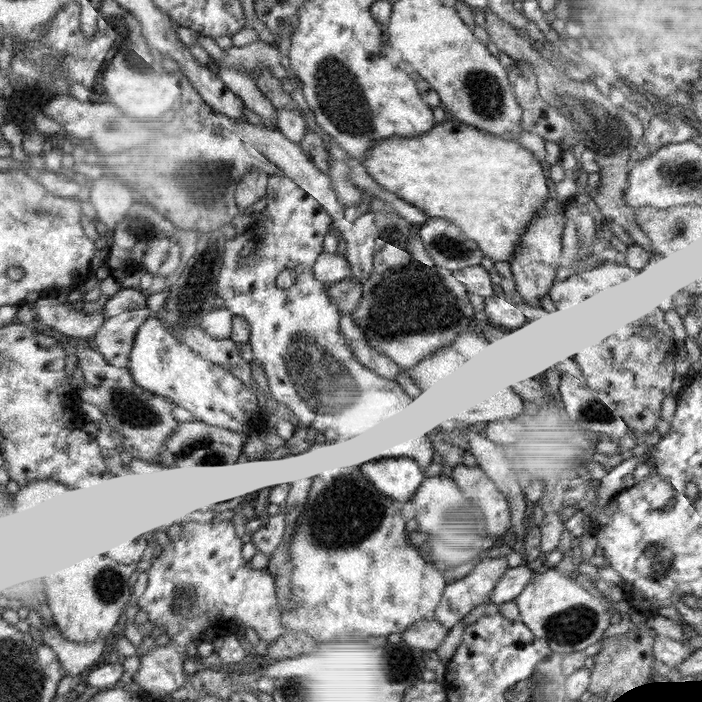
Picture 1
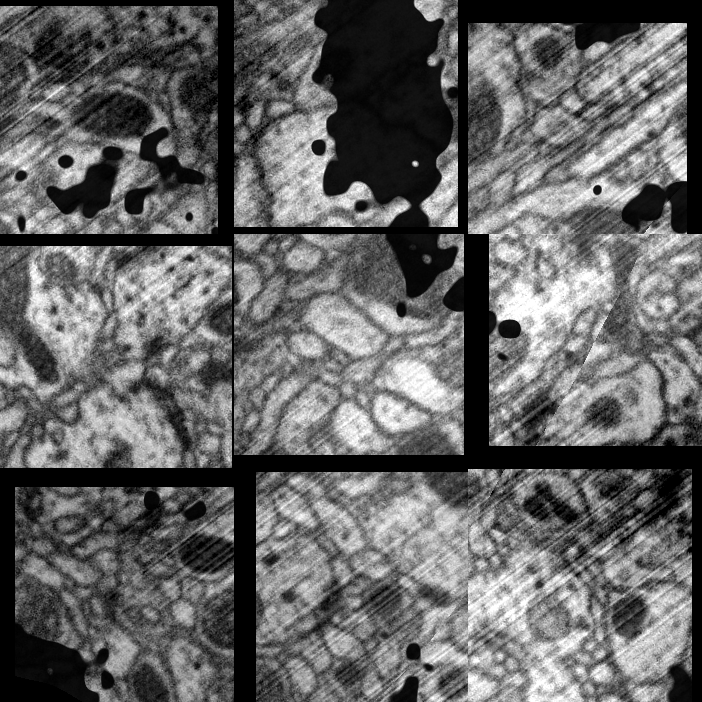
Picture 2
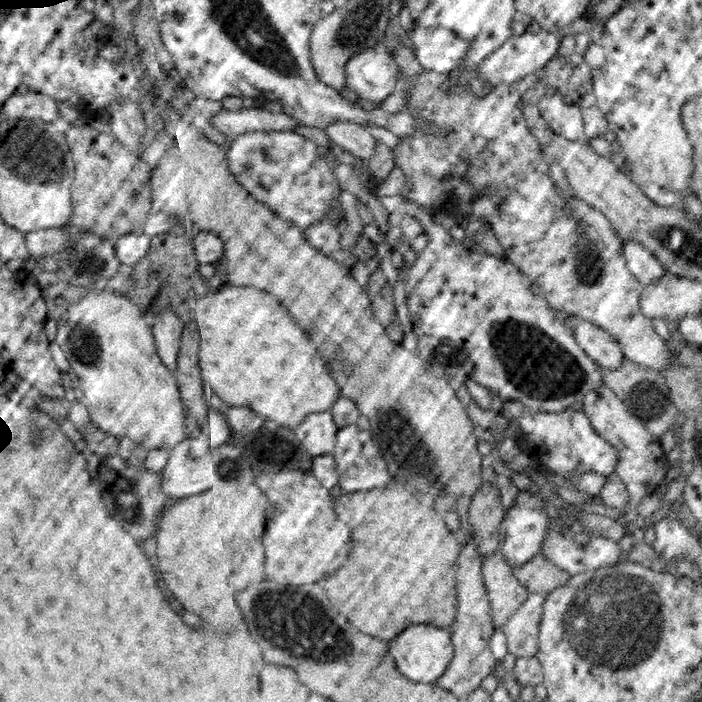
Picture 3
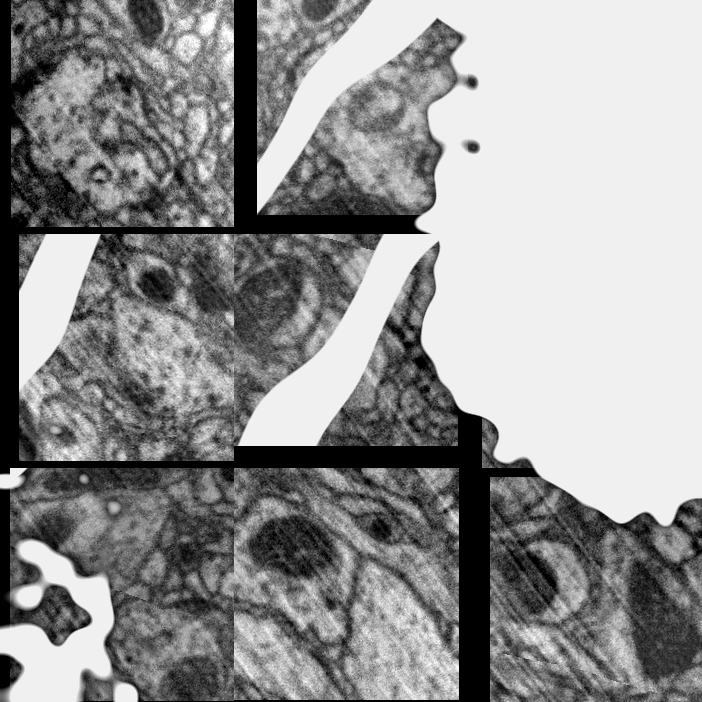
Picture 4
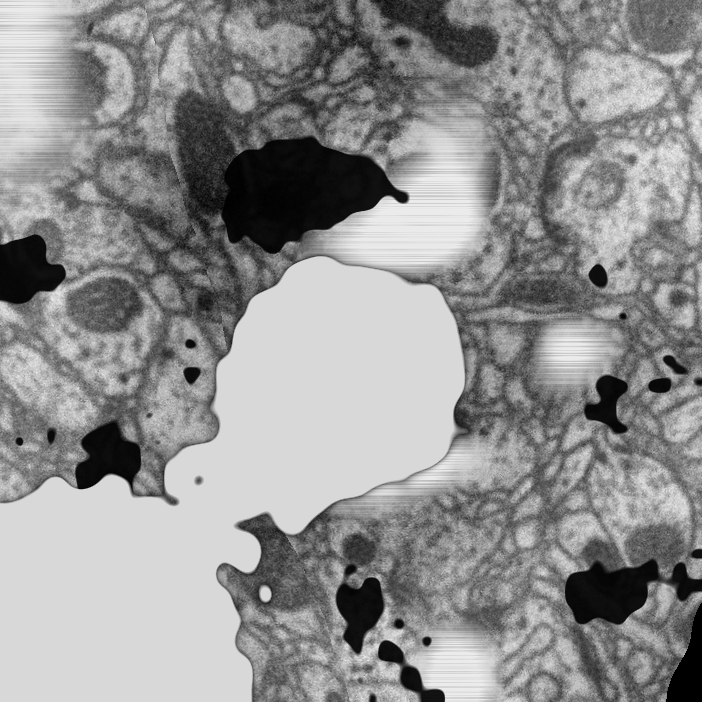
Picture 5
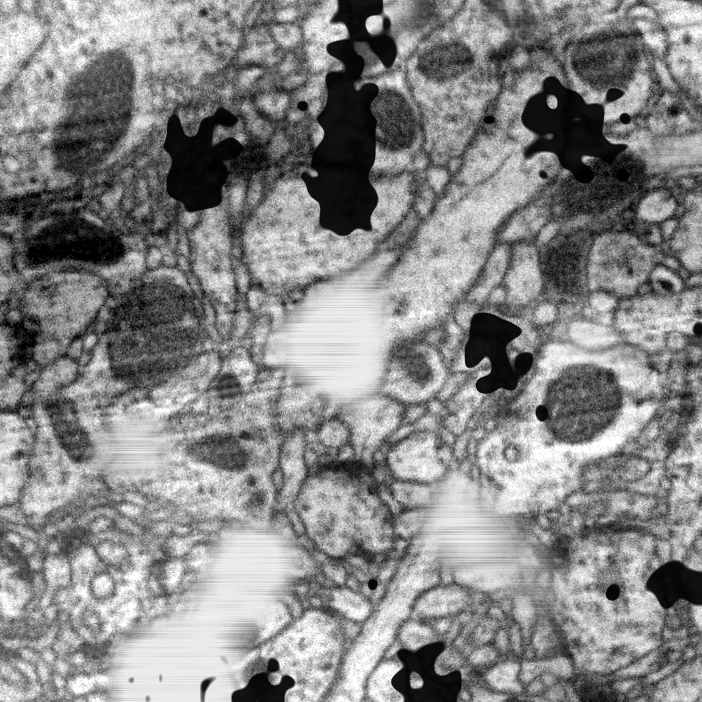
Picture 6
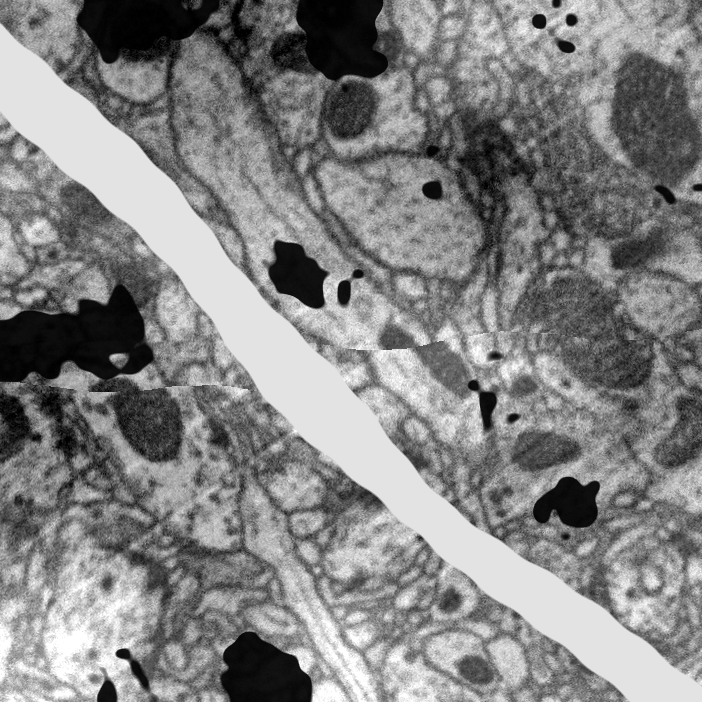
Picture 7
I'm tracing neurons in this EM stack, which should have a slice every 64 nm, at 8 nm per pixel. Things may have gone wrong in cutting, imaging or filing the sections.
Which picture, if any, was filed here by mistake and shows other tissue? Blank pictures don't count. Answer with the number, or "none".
3

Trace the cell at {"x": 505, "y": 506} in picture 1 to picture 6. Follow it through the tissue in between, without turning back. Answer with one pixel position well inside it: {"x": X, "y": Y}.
{"x": 340, "y": 509}

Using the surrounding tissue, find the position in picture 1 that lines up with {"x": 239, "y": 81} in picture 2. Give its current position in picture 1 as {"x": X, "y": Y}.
{"x": 572, "y": 125}

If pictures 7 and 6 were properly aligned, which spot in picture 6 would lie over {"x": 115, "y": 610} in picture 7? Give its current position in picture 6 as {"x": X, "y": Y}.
{"x": 599, "y": 585}

